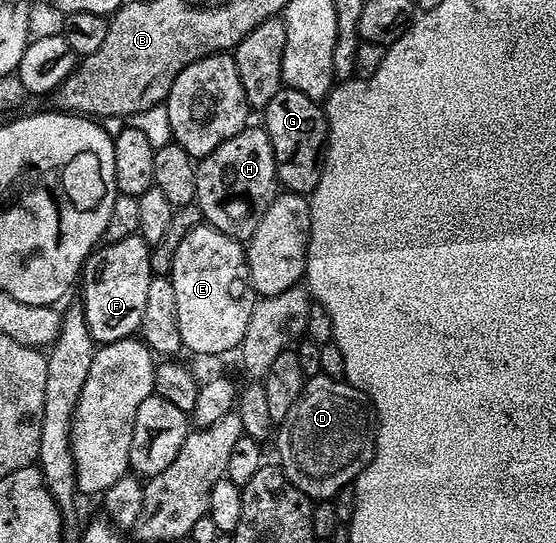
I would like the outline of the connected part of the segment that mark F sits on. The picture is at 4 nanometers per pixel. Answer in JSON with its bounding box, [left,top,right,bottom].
[79,234,154,345]

